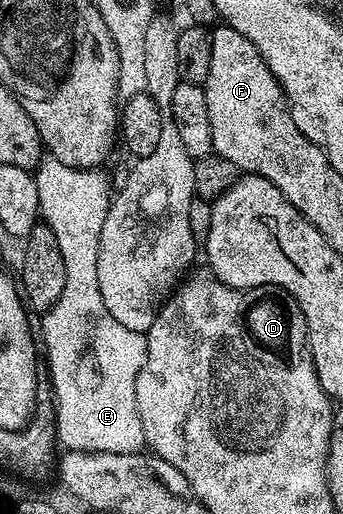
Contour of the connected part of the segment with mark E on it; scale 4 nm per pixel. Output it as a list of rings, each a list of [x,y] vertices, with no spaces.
[[[46,156],[38,163],[33,171],[36,180],[36,188],[38,189],[38,209],[40,211],[41,221],[48,227],[52,228],[52,232],[56,236],[56,244],[60,244],[60,256],[64,256],[64,292],[60,296],[60,300],[52,306],[50,311],[41,315],[42,334],[40,330],[40,342],[44,347],[44,362],[50,367],[50,385],[54,388],[54,413],[56,415],[56,438],[59,443],[63,442],[66,450],[83,450],[84,452],[116,452],[117,454],[137,454],[146,446],[144,440],[144,432],[140,424],[140,412],[136,408],[136,380],[140,376],[140,368],[144,368],[144,360],[146,359],[146,336],[142,332],[129,331],[124,328],[108,312],[107,305],[101,299],[100,283],[97,280],[97,257],[100,256],[100,234],[104,225],[105,217],[108,216],[112,189],[109,177],[105,173],[101,174],[101,169],[93,170],[77,170],[68,164],[64,164],[60,160]]]

